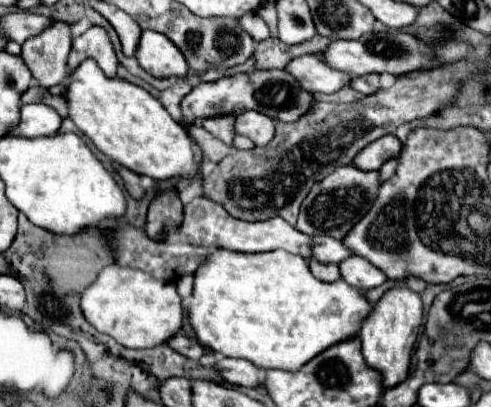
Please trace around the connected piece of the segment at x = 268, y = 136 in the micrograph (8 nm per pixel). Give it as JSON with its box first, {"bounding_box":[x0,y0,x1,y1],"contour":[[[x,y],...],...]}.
{"bounding_box":[236,112,274,146],"contour":[[[242,112],[236,116],[236,134],[248,136],[256,146],[266,146],[274,138],[274,120],[260,112]]]}

